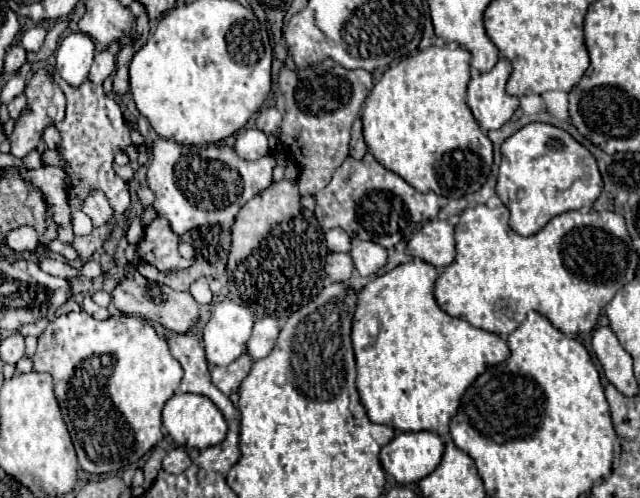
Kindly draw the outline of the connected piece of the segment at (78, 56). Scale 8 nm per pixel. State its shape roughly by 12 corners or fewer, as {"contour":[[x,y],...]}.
{"contour":[[68,34],[56,52],[56,70],[70,86],[88,78],[92,38]]}

